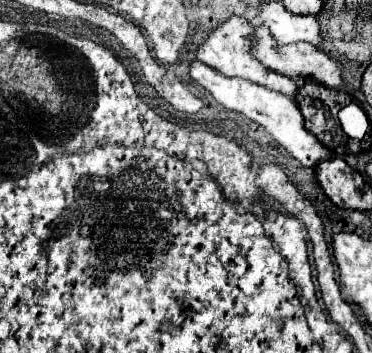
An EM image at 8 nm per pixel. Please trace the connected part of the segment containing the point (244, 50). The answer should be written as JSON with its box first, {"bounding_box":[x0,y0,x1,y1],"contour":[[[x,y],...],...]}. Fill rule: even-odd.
{"bounding_box":[197,16,297,98],"contour":[[[233,16],[229,18],[227,22],[223,22],[221,26],[217,26],[209,38],[199,46],[197,50],[197,60],[201,60],[203,64],[207,64],[209,68],[225,74],[225,76],[241,76],[241,78],[247,78],[255,84],[261,84],[265,88],[271,88],[275,92],[283,92],[285,96],[289,98],[295,98],[297,96],[297,82],[295,80],[289,80],[285,76],[279,76],[277,72],[265,68],[253,54],[251,54],[251,48],[253,48],[253,26],[249,22],[245,22],[243,18],[239,16]]]}

